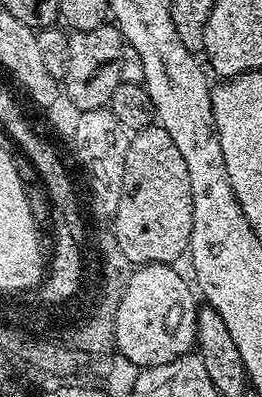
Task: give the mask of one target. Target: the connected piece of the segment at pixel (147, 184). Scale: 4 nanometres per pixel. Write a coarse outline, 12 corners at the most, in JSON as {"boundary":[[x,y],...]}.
{"boundary":[[135,132],[126,191],[142,191],[132,259],[171,259],[194,225],[190,173],[170,133]]}

